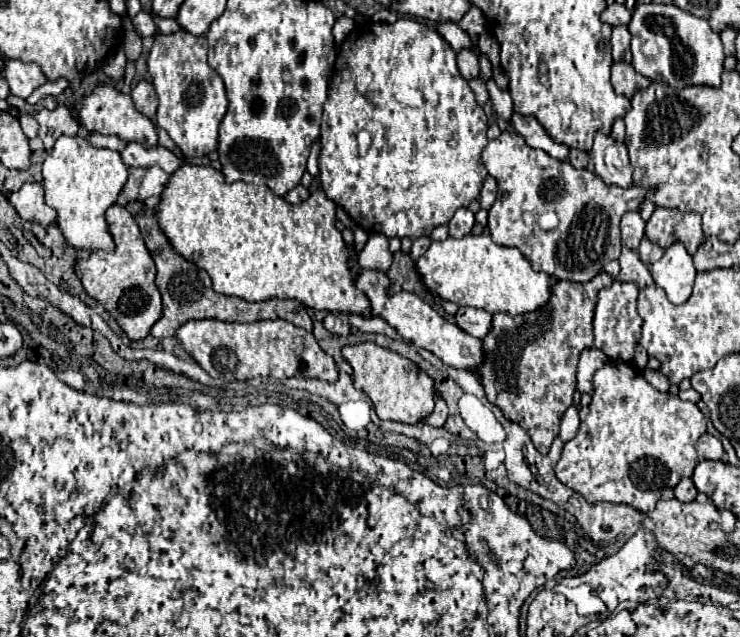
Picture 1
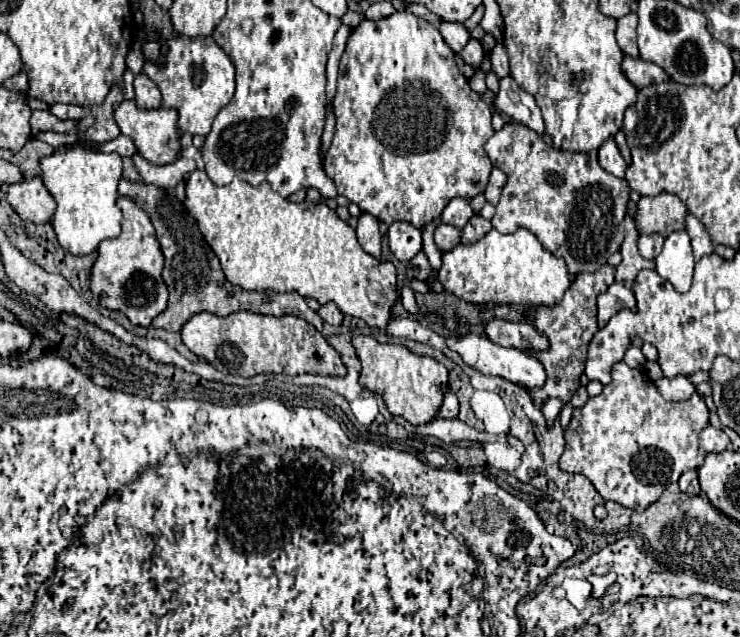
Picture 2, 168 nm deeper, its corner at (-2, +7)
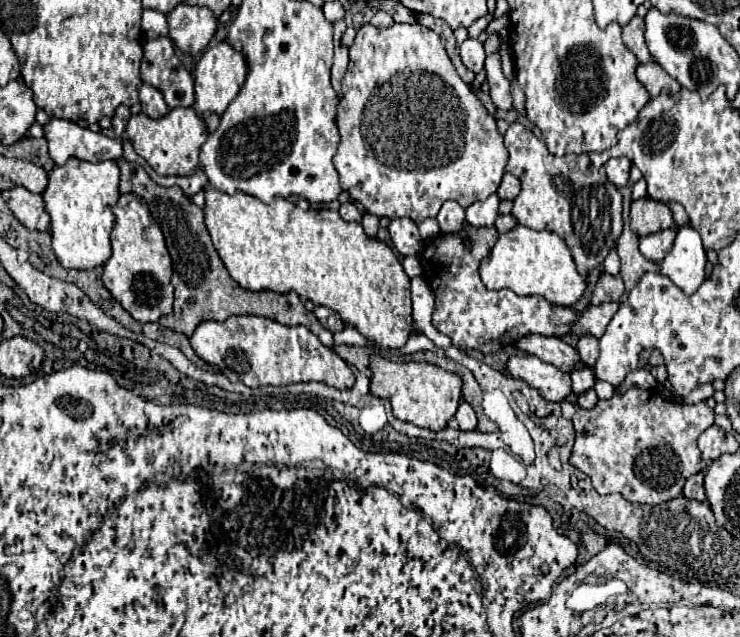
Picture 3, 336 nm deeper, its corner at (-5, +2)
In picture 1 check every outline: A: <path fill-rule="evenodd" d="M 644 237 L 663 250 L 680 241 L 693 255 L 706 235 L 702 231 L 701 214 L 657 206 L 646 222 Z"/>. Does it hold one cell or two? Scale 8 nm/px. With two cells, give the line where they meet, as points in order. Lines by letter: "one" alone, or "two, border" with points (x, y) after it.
A: one

